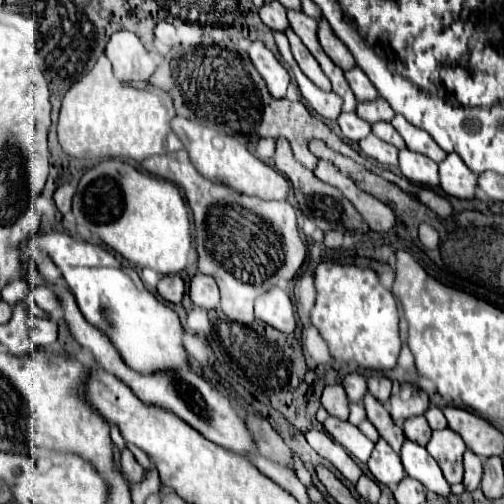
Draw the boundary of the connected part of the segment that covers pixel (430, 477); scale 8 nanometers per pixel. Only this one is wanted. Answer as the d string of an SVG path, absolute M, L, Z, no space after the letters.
M406 440L402 444L400 458L410 478L422 482L428 490L436 494L442 494L442 496L450 494L450 484L442 476L442 470L436 466L436 460L424 450L424 446L418 446L416 442Z

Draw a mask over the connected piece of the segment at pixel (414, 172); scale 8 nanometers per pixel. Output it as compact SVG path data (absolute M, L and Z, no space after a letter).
M404 148L398 152L398 166L410 182L428 184L432 188L438 186L438 164L430 158Z

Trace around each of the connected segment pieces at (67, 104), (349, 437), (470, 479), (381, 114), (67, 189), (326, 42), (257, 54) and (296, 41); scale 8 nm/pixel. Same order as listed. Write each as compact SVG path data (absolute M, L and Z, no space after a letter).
M100 56L96 66L66 92L58 140L62 150L76 158L130 158L142 162L150 156L184 148L174 130L170 130L174 116L176 110L170 94L147 82L120 82L114 78L110 60Z
M328 416L326 422L324 422L328 434L338 442L342 444L356 460L360 462L366 462L374 450L374 442L370 438L366 438L358 426L346 422L346 420L338 420L334 416Z
M466 450L464 452L464 480L462 480L464 488L468 492L476 490L480 486L480 478L482 478L482 458Z
M378 96L376 100L370 100L370 102L358 102L356 114L358 114L362 120L374 124L374 122L380 122L380 120L390 122L392 116L394 116L394 110L390 108L390 104L388 104L382 96Z
M64 184L64 186L60 186L60 188L54 192L54 202L56 202L56 206L58 206L58 210L60 210L62 214L70 212L70 208L72 208L72 198L74 198L74 188L72 188L70 184Z
M320 18L318 20L318 40L320 40L320 46L324 48L324 52L332 58L332 62L336 62L342 70L350 70L356 62L350 54L350 50L334 36L330 24L326 22L326 18Z
M260 40L250 44L248 56L250 56L250 62L254 64L254 68L262 74L272 98L284 98L286 88L290 84L290 76L284 70L284 66L276 60L276 56Z
M288 28L284 34L286 34L288 40L290 40L290 48L292 48L292 54L294 54L294 58L296 58L296 62L298 62L300 70L302 70L318 88L330 90L330 80L324 76L324 72L320 70L316 58L306 50L306 46L302 44L302 40L300 40L290 28Z

